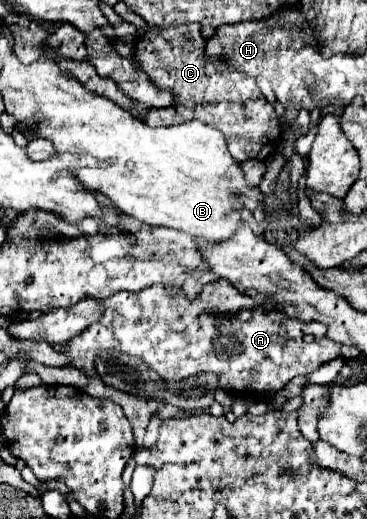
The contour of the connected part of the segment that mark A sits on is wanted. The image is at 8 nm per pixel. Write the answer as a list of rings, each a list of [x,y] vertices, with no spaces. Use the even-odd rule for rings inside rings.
[[[214,281],[204,287],[202,295],[196,301],[188,301],[180,291],[176,297],[166,297],[166,289],[162,285],[152,285],[138,293],[120,291],[108,299],[100,301],[106,311],[102,311],[102,319],[92,323],[66,343],[66,355],[70,355],[74,367],[82,369],[88,375],[96,375],[94,357],[102,351],[122,351],[128,355],[138,355],[144,363],[160,373],[166,381],[180,381],[200,371],[220,373],[220,389],[230,389],[238,393],[256,393],[256,395],[272,395],[280,391],[290,379],[296,375],[312,373],[320,365],[340,355],[342,345],[326,339],[326,327],[322,323],[300,323],[296,319],[286,317],[282,311],[272,309],[268,303],[260,307],[252,297],[242,295],[228,281]],[[304,335],[314,335],[312,343],[304,341]]]

